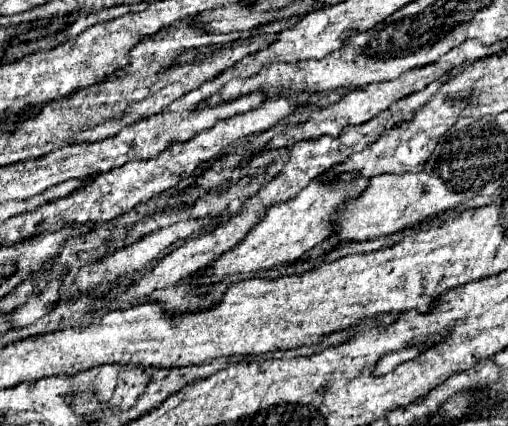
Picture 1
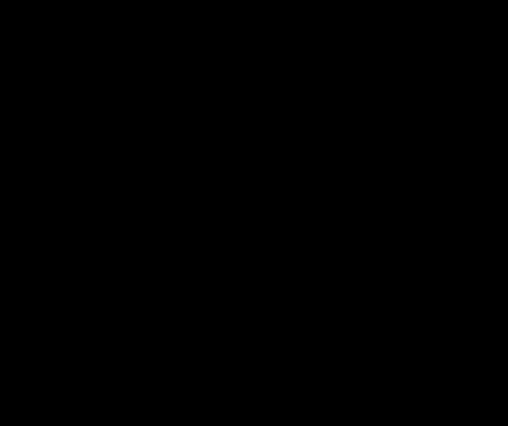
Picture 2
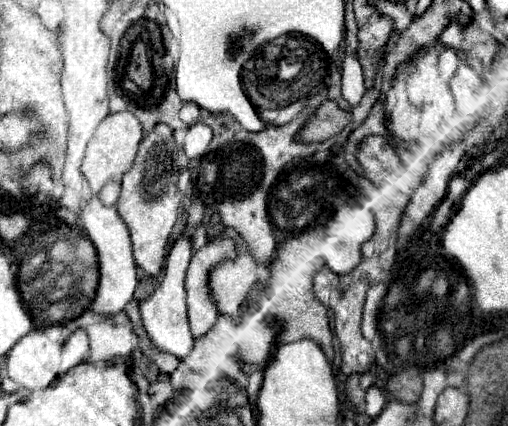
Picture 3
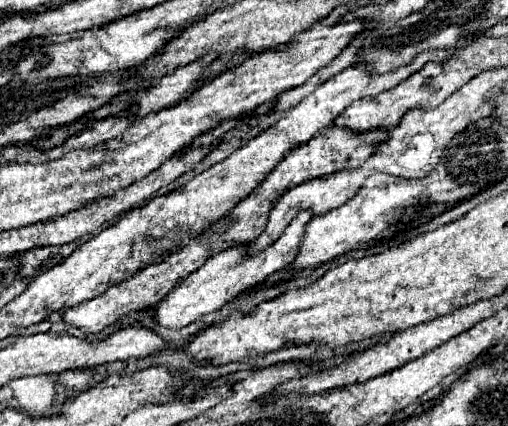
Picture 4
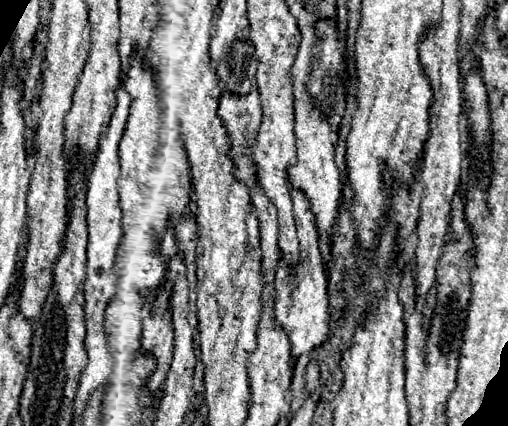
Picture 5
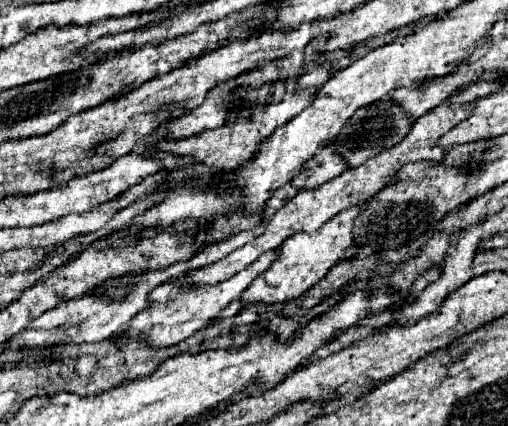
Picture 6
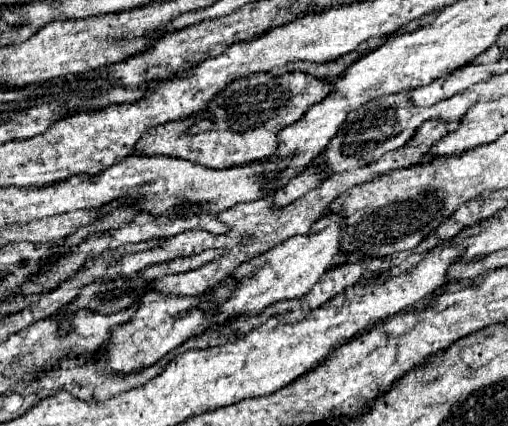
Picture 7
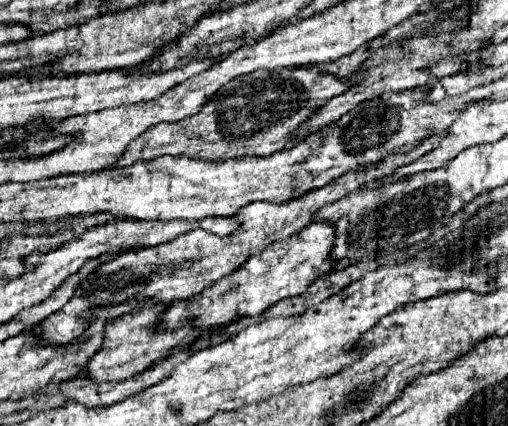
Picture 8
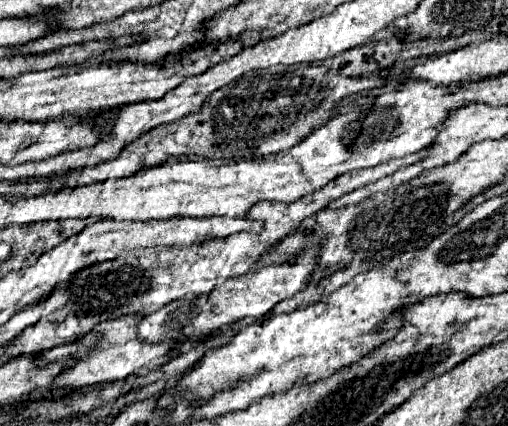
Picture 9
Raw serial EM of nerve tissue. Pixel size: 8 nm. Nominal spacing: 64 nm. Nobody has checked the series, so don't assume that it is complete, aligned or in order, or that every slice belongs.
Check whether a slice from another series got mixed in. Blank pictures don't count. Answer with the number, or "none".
3

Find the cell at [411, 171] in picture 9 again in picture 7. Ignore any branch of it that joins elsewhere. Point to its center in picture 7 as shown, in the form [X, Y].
[485, 122]

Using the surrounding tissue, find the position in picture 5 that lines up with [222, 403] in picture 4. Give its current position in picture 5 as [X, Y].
[407, 325]

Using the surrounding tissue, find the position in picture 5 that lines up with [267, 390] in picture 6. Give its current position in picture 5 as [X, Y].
[417, 279]

